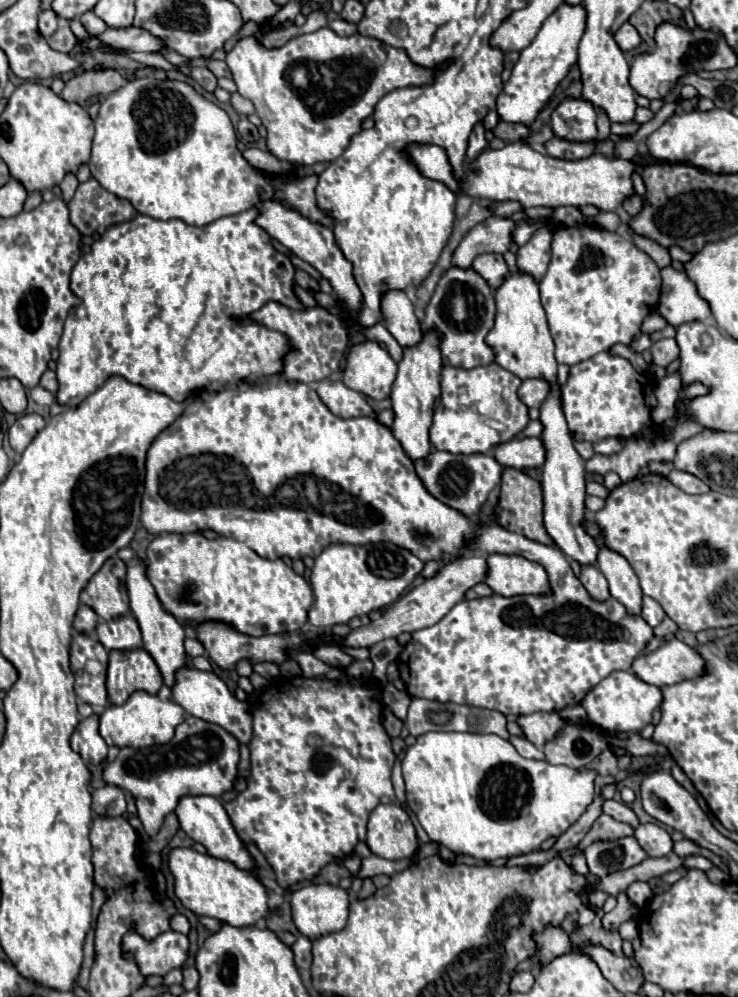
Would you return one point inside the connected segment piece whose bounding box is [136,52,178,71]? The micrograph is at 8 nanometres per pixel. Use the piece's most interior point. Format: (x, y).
(154, 59)

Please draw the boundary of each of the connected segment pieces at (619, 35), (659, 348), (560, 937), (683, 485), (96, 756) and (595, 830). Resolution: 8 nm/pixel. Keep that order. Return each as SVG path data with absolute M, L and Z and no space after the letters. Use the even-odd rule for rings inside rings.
M624 22L624 24L614 32L614 40L616 40L616 44L618 44L624 52L628 52L628 50L632 50L632 48L636 48L636 46L640 44L640 36L638 36L636 28L634 28L632 24L628 24L628 22Z
M664 338L664 340L654 342L652 348L650 348L650 352L652 352L654 364L658 364L658 366L668 366L672 360L678 358L680 348L678 348L678 344L676 344L674 338Z
M546 928L546 932L542 936L534 936L534 940L538 940L538 950L540 950L542 966L546 966L556 956L562 956L562 954L574 950L570 946L568 934L562 928Z
M672 470L668 474L668 480L678 486L680 490L684 490L686 494L706 494L710 488L698 480L694 474L688 474L688 472L682 472L682 470Z
M92 714L88 718L82 718L78 728L74 730L70 738L72 750L82 756L86 764L102 764L108 754L108 744L98 734L98 716Z
M602 814L592 824L592 828L588 830L588 834L582 838L582 842L578 844L578 848L584 850L588 844L592 844L596 840L618 840L622 836L632 836L632 834L634 834L634 830L628 824L618 822L612 816L608 816L608 814Z

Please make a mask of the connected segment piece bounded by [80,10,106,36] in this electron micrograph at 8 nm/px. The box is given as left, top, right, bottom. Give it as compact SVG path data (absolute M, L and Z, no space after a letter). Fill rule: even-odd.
M92 10L86 12L86 14L82 14L82 16L80 16L80 22L82 22L84 28L86 28L90 34L94 34L94 36L98 36L98 34L102 34L102 32L106 30L106 24L102 24L102 20L98 20Z

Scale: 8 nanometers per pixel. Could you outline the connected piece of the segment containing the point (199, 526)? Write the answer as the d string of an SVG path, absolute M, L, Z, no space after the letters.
M266 380L260 384L242 384L236 388L224 388L222 392L210 394L196 404L192 404L172 426L168 426L150 446L148 460L146 460L146 492L142 500L142 516L140 516L142 526L152 532L152 534L164 534L164 532L176 532L176 534L186 534L186 532L198 532L198 530L212 530L216 534L222 534L226 538L236 538L238 542L246 544L252 548L258 556L274 560L274 558L304 558L304 556L318 556L322 548L330 544L376 544L376 542L390 542L398 548L410 550L416 558L422 562L430 560L442 560L448 556L458 556L464 554L466 550L470 552L486 552L486 554L518 554L528 560L534 560L542 564L550 576L550 586L552 594L550 596L520 596L520 598L504 598L498 594L492 594L488 598L478 598L478 600L462 600L458 602L438 624L422 628L412 634L412 640L404 646L402 654L398 656L396 664L400 670L400 676L406 684L406 690L412 698L428 698L428 700L438 700L438 702L456 702L456 704L468 704L468 706L478 706L478 708L488 708L488 710L498 710L502 714L532 714L532 712L560 712L566 706L576 706L582 702L588 690L592 690L600 680L610 676L614 670L630 670L634 656L638 656L644 646L654 638L652 628L642 620L642 616L630 616L618 604L614 598L608 602L596 602L590 598L586 588L576 580L570 562L566 556L556 546L546 546L534 540L528 540L522 534L504 530L496 522L474 522L468 520L460 510L446 506L438 498L434 498L414 472L412 460L402 452L402 446L386 428L380 424L376 418L370 416L360 416L360 418L340 418L334 416L324 402L318 398L316 390L308 384L286 384L280 380Z

